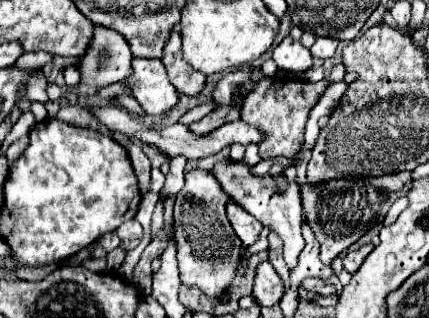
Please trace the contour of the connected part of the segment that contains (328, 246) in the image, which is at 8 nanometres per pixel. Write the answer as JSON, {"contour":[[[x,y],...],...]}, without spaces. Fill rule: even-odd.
{"contour":[[[396,172],[378,178],[350,178],[324,182],[320,186],[302,186],[302,206],[306,212],[306,220],[312,226],[316,238],[320,240],[320,260],[330,264],[342,250],[352,246],[370,226],[376,226],[384,220],[390,206],[396,198],[406,196],[412,188],[410,172]]]}

